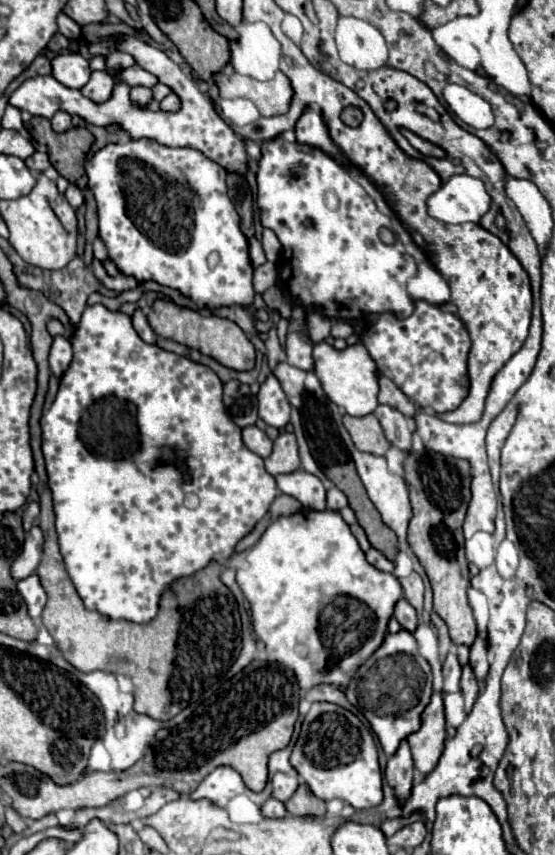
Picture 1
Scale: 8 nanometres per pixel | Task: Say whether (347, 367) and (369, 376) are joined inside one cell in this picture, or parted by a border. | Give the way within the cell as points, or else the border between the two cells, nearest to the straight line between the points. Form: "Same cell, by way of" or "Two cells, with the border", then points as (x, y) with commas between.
Same cell, by way of (358, 371)

